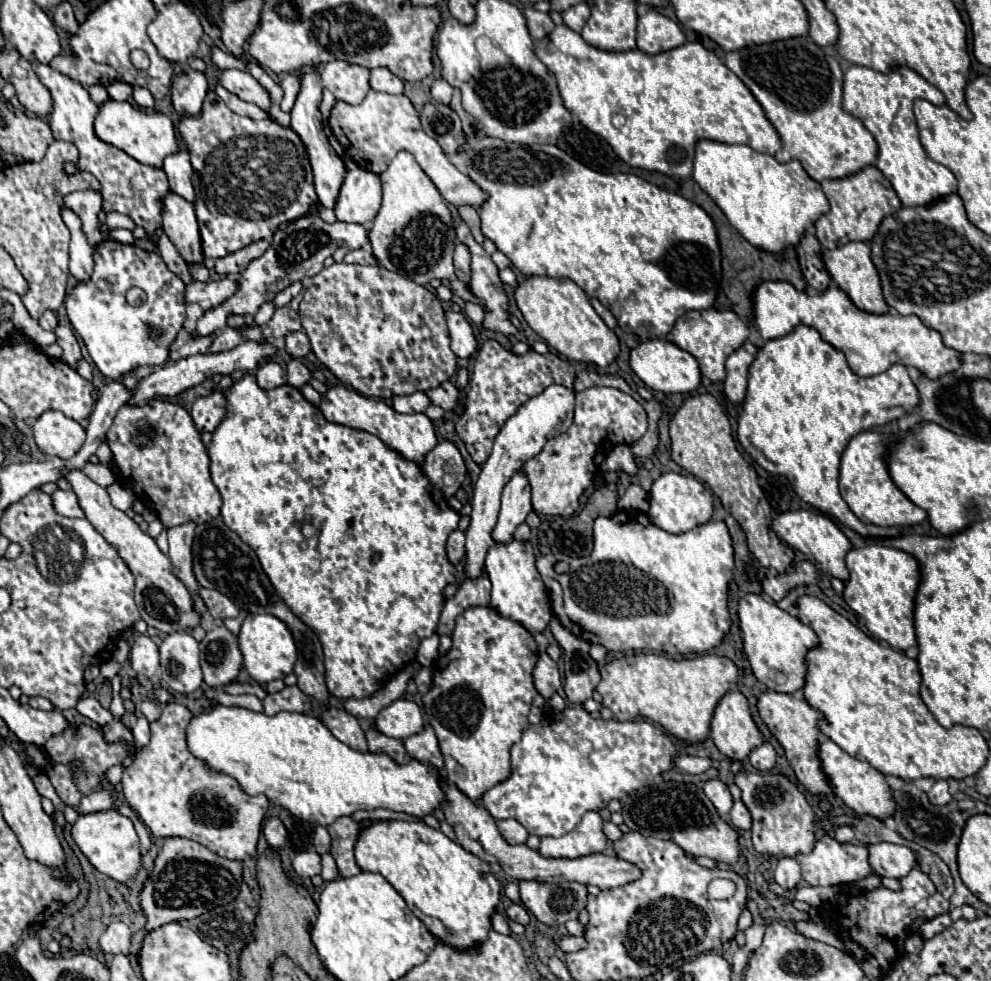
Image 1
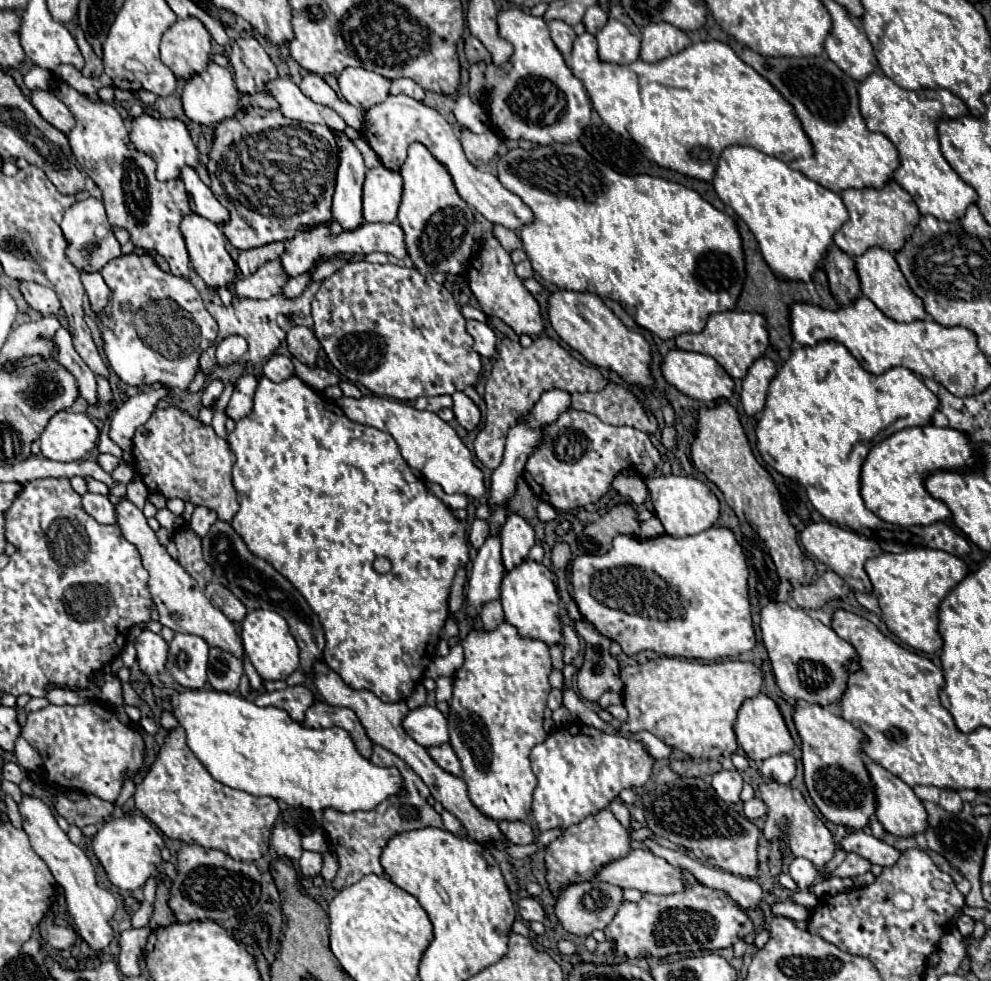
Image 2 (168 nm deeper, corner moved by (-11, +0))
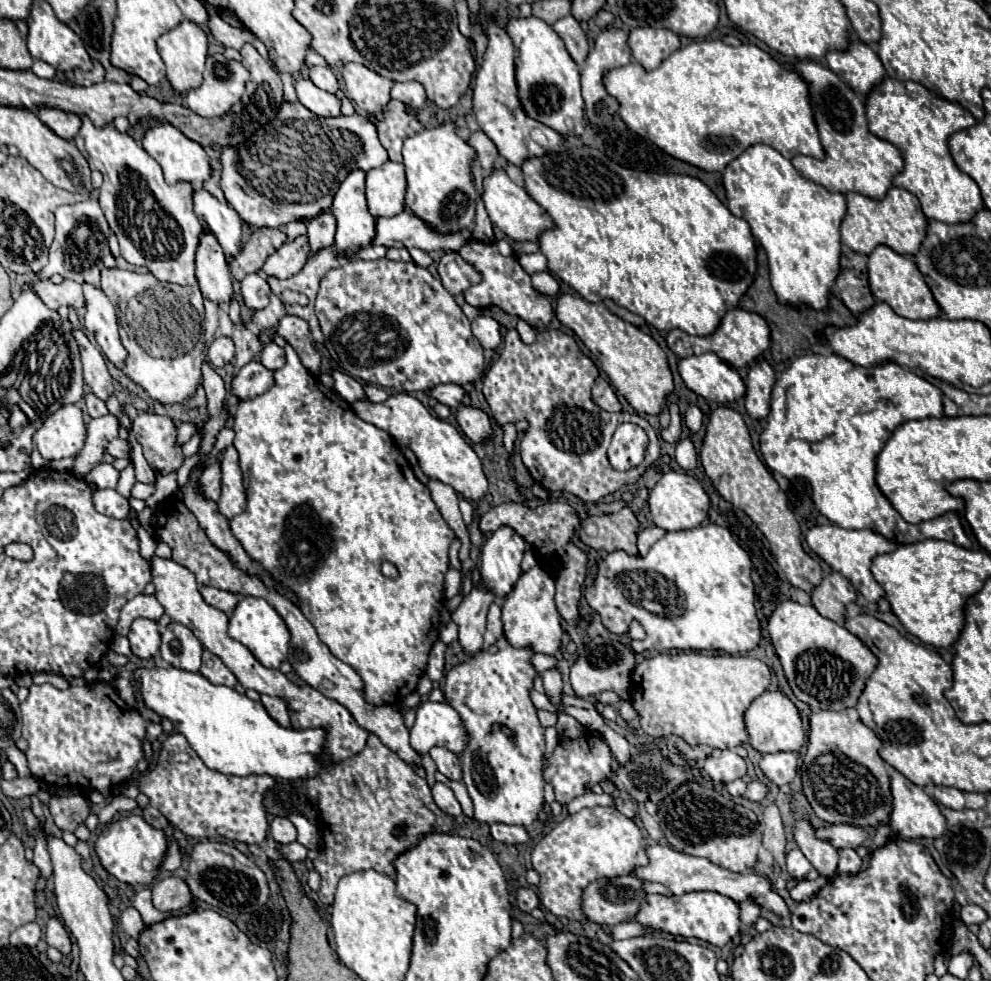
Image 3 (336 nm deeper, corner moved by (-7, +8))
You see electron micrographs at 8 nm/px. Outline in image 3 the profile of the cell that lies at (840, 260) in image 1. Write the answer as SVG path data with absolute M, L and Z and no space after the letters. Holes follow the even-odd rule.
M877 246L869 254L867 274L869 274L869 288L875 296L875 300L889 304L899 316L921 320L921 318L935 318L941 314L937 302L933 300L931 290L927 288L921 272L915 266L913 258L901 256L895 250L891 250L889 246Z

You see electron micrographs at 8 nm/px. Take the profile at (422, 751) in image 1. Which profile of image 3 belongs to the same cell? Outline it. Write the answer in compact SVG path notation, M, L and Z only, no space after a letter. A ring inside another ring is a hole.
M435 746L429 756L435 760L437 768L441 774L445 774L451 780L461 780L461 764L459 764L459 756L453 754L451 750L445 750L441 746Z

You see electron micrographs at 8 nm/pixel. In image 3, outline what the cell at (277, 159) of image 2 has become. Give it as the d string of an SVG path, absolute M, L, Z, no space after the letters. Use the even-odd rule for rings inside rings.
M283 102L281 110L277 110L277 118L273 122L267 122L245 142L243 146L227 146L221 150L221 190L227 198L227 202L237 210L241 220L249 228L281 228L287 222L293 220L311 220L317 214L331 208L333 194L337 192L341 180L347 176L347 172L361 168L371 170L381 164L385 164L387 152L381 146L377 138L375 124L369 122L361 114L353 116L337 116L337 118L319 118L313 114L309 116L307 108L299 102Z

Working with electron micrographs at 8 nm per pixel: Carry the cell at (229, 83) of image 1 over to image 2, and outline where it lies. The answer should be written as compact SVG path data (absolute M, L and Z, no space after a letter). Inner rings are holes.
M281 78L273 80L273 86L269 86L269 94L281 104L281 112L287 118L311 124L325 124L341 132L347 128L343 118L333 108L313 102L291 80L281 80Z

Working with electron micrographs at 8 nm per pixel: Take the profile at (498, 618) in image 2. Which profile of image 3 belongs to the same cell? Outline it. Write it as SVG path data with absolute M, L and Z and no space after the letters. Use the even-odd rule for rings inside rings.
M497 602L491 604L489 614L487 614L487 630L485 630L485 642L483 642L483 650L487 650L489 646L495 644L497 638L503 636L503 624L501 624L501 606Z

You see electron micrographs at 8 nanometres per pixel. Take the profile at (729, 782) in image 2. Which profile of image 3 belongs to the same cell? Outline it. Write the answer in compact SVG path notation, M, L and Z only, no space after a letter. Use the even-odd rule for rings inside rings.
M723 750L721 756L709 756L703 764L703 770L711 776L713 782L729 784L737 778L743 778L747 772L747 764L741 756L731 750Z

